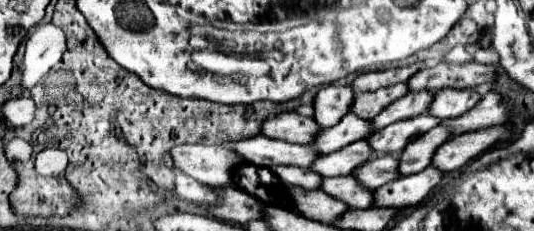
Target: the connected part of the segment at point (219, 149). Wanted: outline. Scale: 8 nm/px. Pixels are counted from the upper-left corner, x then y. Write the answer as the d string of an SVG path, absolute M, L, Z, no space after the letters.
M176 146L170 150L174 166L210 186L232 186L232 170L244 162L224 146Z

